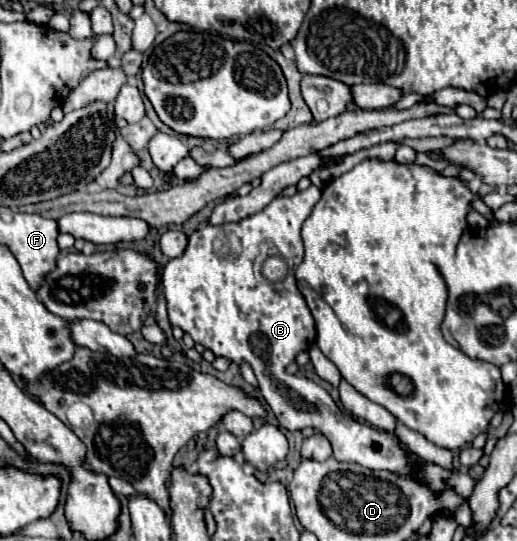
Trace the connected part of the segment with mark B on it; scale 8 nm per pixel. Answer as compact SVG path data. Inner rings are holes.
M309 186L307 190L303 190L295 196L277 196L267 208L263 208L261 212L257 212L245 220L229 222L223 226L209 224L209 226L193 232L189 236L189 246L187 246L185 254L169 260L163 268L161 284L163 284L163 294L167 300L169 324L187 332L197 344L211 350L215 356L225 356L225 358L233 360L235 364L241 364L243 360L249 362L255 370L261 396L265 398L265 402L269 404L271 412L277 416L277 420L283 428L287 428L291 432L303 430L303 428L313 428L331 442L333 456L339 462L355 462L369 470L389 470L389 472L397 474L399 478L417 478L417 480L421 480L423 486L431 488L433 492L443 492L449 488L447 480L453 474L451 470L445 470L433 462L429 464L425 460L419 468L415 468L415 464L409 462L405 450L401 448L397 434L377 430L365 422L355 420L351 414L343 412L335 404L335 400L329 396L329 392L323 390L319 384L309 382L305 378L289 376L285 372L285 366L289 362L293 362L301 350L309 350L315 344L315 322L313 322L309 306L305 304L303 294L297 288L295 268L303 260L301 226L307 220L307 216L311 214L313 206L319 202L319 198L321 198L321 190L317 186ZM269 256L281 256L289 266L289 272L281 282L269 282L261 274L263 262Z

